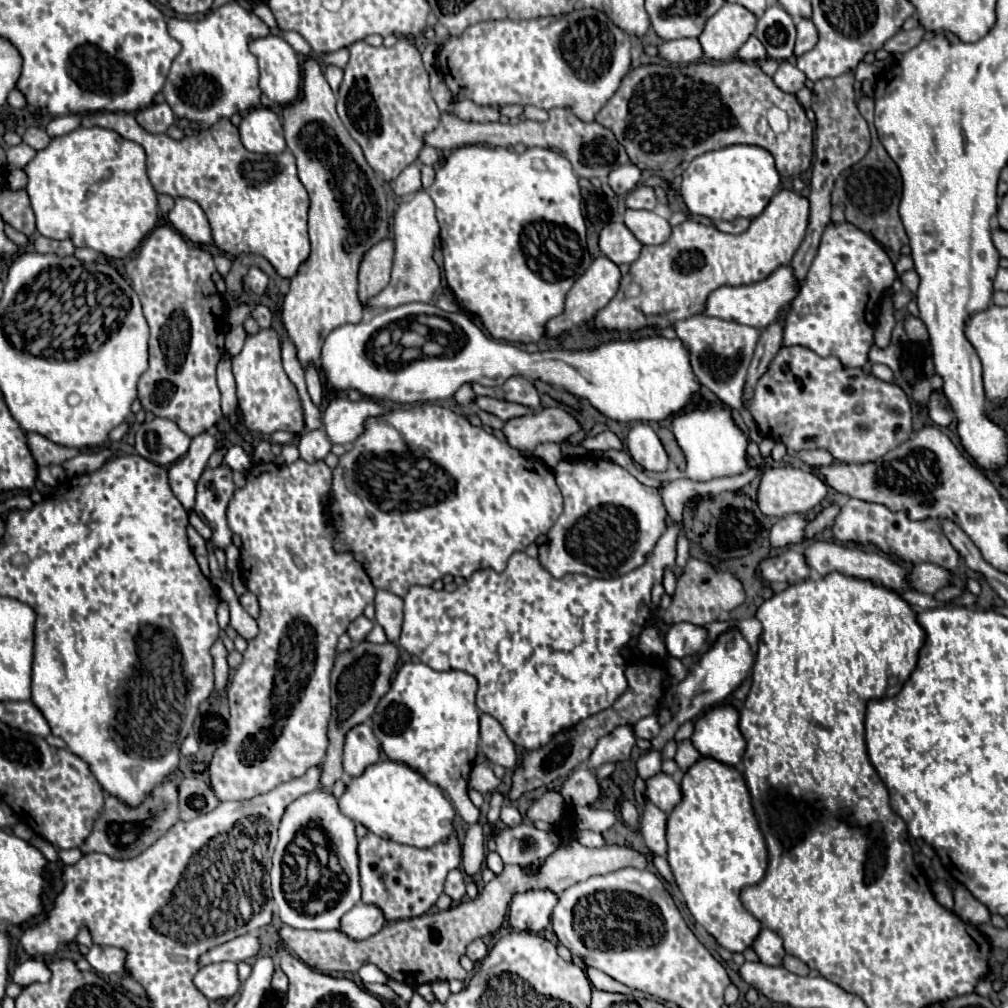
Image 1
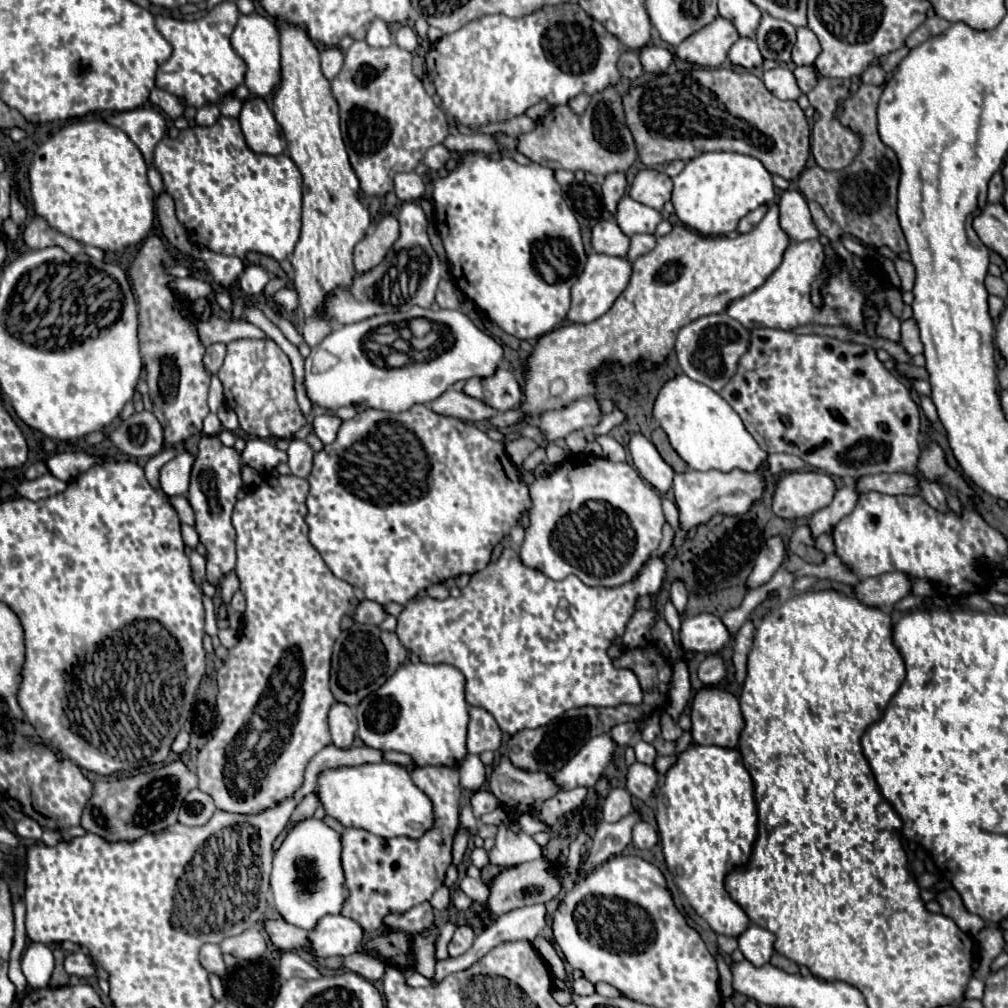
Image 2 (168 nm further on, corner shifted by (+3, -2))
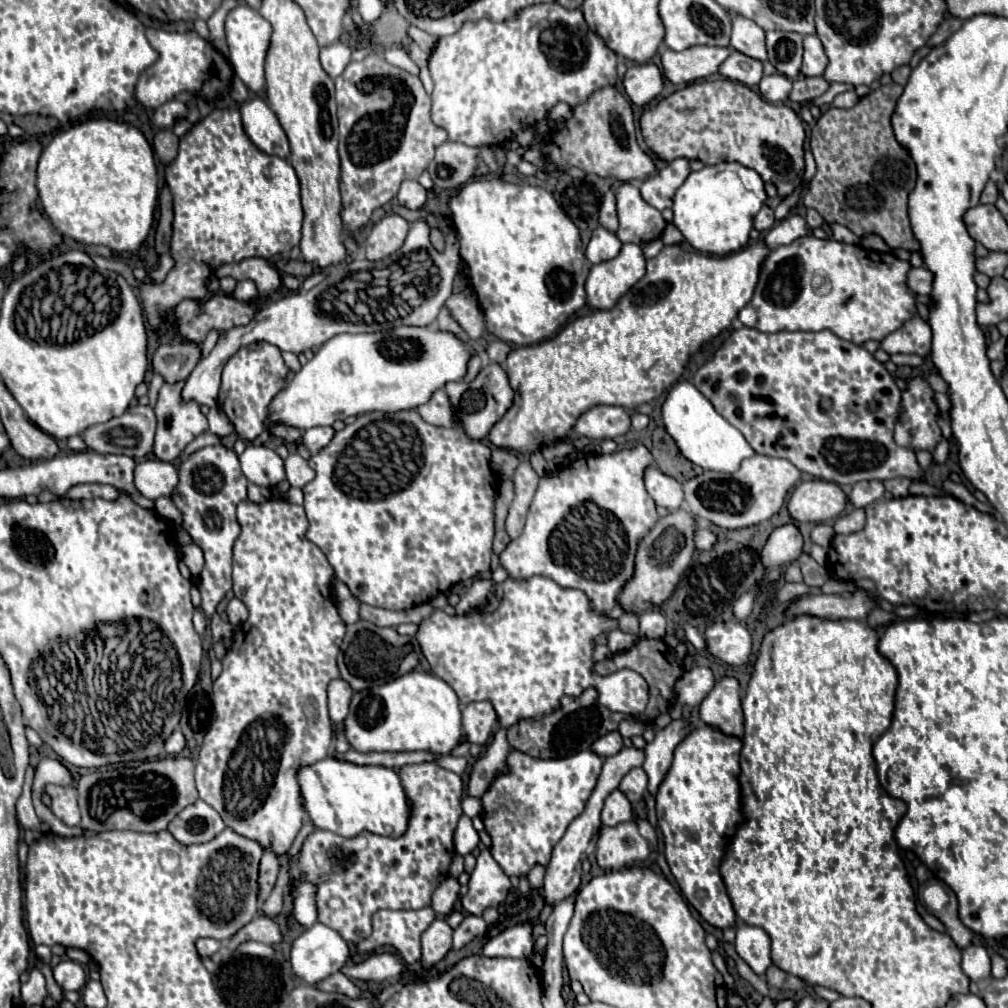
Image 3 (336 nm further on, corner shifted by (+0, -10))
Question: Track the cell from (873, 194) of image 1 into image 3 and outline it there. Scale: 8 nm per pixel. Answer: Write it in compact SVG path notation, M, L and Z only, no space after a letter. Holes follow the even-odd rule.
M898 84L880 86L878 90L860 98L860 102L854 108L850 110L830 108L826 114L820 116L820 120L812 130L812 140L810 140L810 148L816 160L816 174L802 202L806 208L816 208L828 224L842 224L848 230L852 230L858 238L876 234L892 250L902 248L908 252L918 252L920 246L912 236L910 220L906 212L908 192L914 188L916 182L916 168L908 152L896 142L890 126L890 116L900 94L902 94L902 86Z

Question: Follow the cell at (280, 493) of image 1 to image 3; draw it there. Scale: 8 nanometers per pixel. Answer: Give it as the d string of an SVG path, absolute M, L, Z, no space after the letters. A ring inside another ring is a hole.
M270 498L262 504L254 504L250 500L244 500L238 504L238 524L242 528L236 544L234 544L234 572L232 572L232 580L234 580L234 594L238 600L242 600L250 612L248 620L238 626L234 640L232 640L232 648L226 652L226 656L222 658L222 674L213 682L211 703L212 703L212 720L204 735L204 744L200 748L198 754L198 764L196 764L196 788L200 798L210 804L220 816L222 820L226 820L226 826L232 828L234 832L252 838L256 842L260 842L266 850L274 850L278 854L290 850L298 830L302 828L302 818L306 814L306 810L302 808L302 792L298 788L298 772L302 768L306 768L306 764L316 764L318 760L324 760L330 752L332 746L332 722L328 718L328 684L330 680L338 678L338 666L336 666L336 654L338 648L342 644L344 632L346 632L346 624L342 622L338 608L336 608L336 600L334 600L334 568L330 566L330 562L326 560L324 552L312 544L306 538L306 530L308 530L308 520L304 514L304 506L292 504L284 498Z

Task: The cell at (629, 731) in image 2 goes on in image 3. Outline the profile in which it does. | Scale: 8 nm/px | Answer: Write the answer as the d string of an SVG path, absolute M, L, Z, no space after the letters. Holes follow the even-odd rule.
M610 732L610 734L598 738L598 740L592 744L592 750L594 750L596 754L604 756L604 758L618 754L622 748L624 748L624 740L622 740L620 732Z

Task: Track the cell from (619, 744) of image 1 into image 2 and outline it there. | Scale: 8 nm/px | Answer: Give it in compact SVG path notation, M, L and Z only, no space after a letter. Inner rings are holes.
M609 734L595 736L595 740L589 740L563 768L553 774L555 784L565 792L577 786L591 788L607 768L613 756L613 746L615 744Z

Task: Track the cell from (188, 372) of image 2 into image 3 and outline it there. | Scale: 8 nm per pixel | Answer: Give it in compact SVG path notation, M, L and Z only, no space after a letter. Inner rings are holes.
M178 380L178 384L162 384L158 392L158 404L154 408L158 418L158 430L156 430L156 442L154 442L154 456L164 462L174 462L180 458L186 444L190 444L196 436L208 430L206 416L200 410L200 404L184 402L182 400L182 384L186 380Z

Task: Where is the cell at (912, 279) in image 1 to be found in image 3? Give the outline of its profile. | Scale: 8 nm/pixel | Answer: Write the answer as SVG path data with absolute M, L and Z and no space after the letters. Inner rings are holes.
M922 266L922 268L912 268L908 272L908 288L914 294L928 294L932 290L932 274Z

